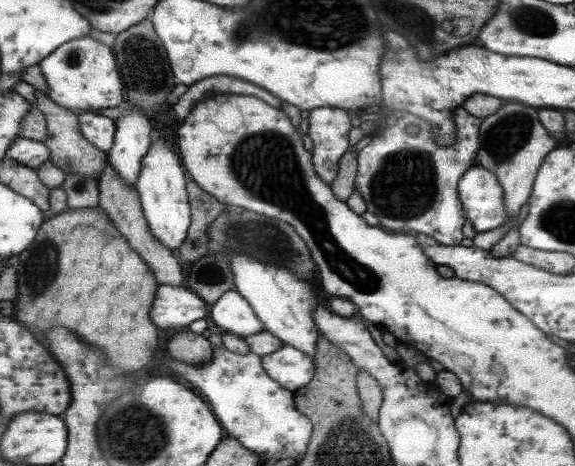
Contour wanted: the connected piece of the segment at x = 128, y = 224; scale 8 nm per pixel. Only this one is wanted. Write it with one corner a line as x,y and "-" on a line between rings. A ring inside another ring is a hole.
107,154
107,164
98,178
98,187
100,190
99,208
106,213
106,216
117,227
117,230
128,240
134,252
141,256
155,273
159,284
170,284
173,286
183,286
183,274
187,268
182,262
179,262
175,253
167,248
158,238
151,234
147,219
144,217
140,203
139,193
131,183
126,183
121,175
114,170
113,165
109,163

